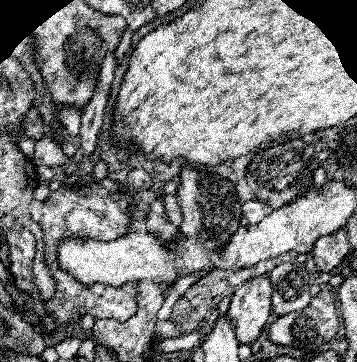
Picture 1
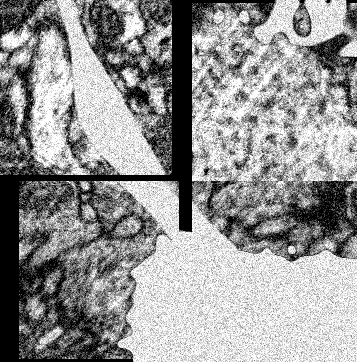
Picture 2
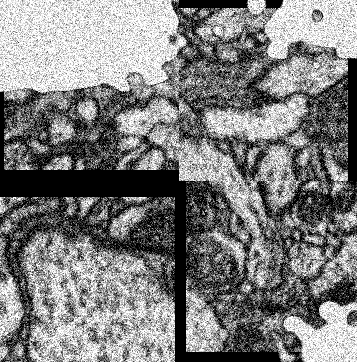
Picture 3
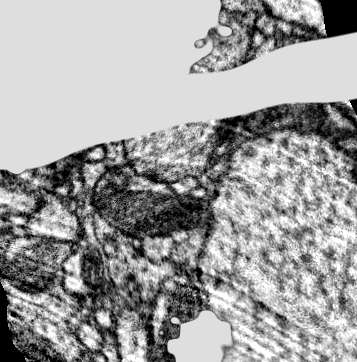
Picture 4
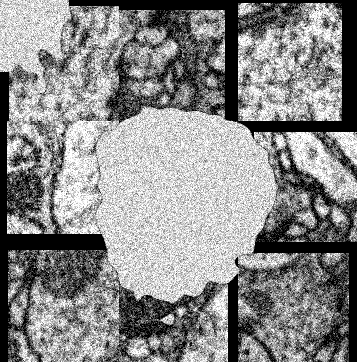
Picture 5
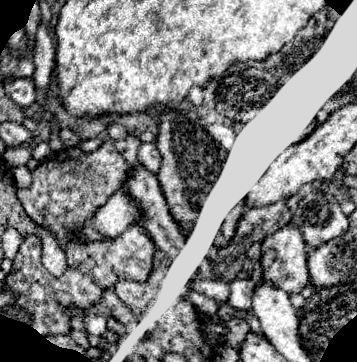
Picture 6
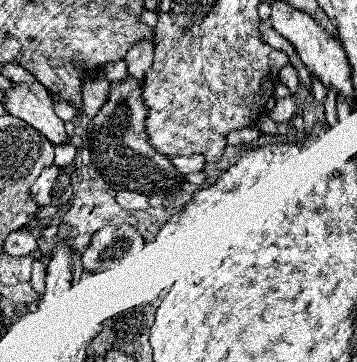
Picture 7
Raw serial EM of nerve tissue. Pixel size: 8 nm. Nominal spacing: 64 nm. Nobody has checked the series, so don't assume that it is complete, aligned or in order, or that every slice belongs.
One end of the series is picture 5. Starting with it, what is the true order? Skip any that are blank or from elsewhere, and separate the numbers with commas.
5, 7, 4, 2, 6, 1, 3

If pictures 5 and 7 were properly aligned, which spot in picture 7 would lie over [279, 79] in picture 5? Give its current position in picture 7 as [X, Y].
[303, 222]

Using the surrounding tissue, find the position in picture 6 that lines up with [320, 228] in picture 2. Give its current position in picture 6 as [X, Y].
[233, 307]

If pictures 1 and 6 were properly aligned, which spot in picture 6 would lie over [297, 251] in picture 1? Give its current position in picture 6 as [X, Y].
[317, 178]

